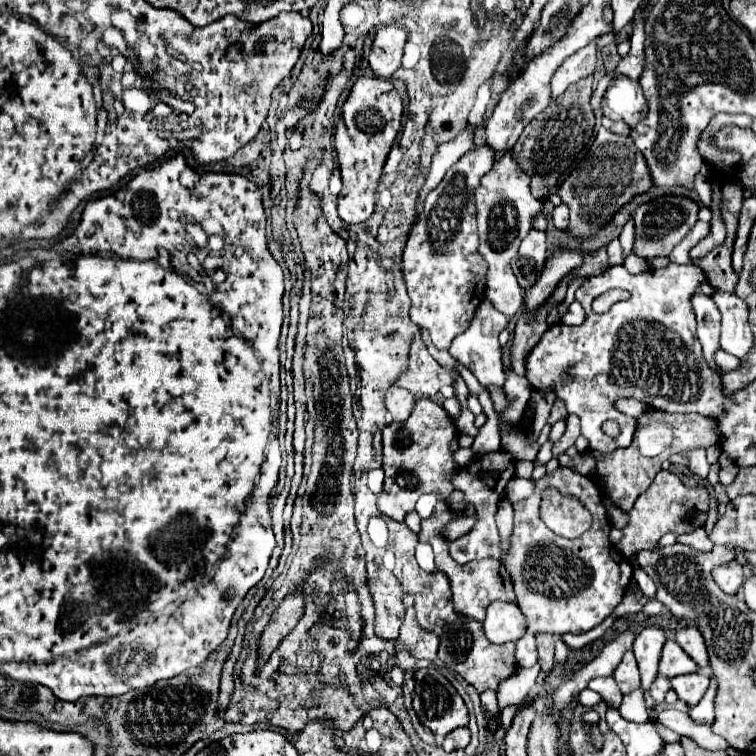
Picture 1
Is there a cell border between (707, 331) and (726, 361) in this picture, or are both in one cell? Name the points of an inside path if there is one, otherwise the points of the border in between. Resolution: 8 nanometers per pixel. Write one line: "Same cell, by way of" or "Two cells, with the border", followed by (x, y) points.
Two cells, with the border (719, 369), (719, 365), (716, 363), (716, 360), (714, 359), (714, 353), (720, 349)

